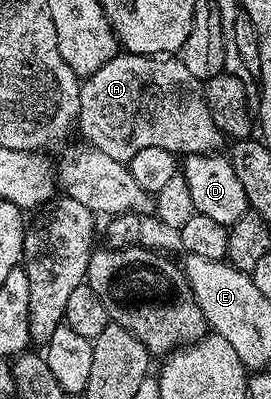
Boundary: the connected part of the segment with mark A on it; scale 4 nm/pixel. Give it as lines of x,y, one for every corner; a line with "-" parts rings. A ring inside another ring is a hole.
123,52
89,74
80,85
76,129
82,132
83,142
123,163
129,163
132,155
136,155
136,151
144,151
144,147
164,147
164,151
175,155
189,155
218,153
224,142
224,134
216,127
212,113
208,111
208,103
202,97
202,85
198,78
174,55
149,57

